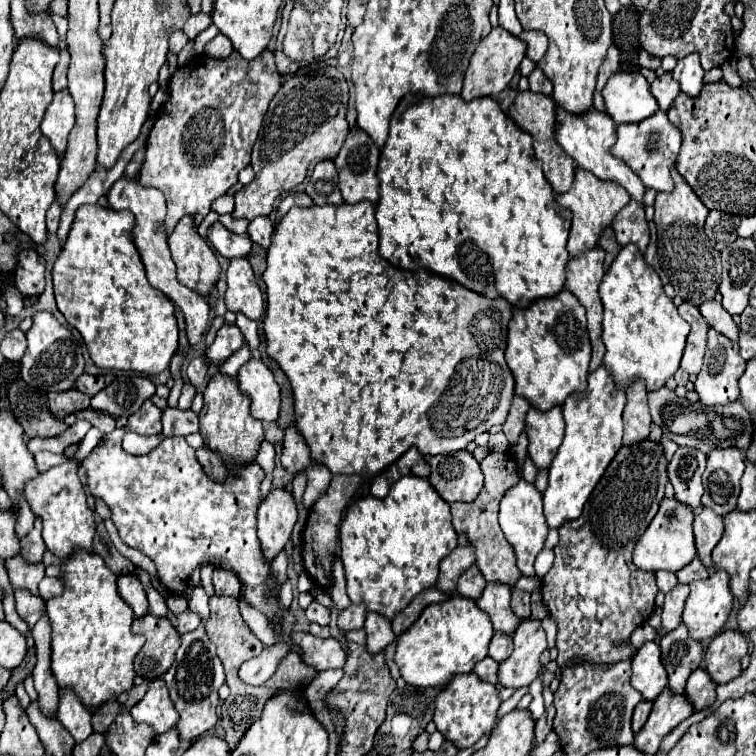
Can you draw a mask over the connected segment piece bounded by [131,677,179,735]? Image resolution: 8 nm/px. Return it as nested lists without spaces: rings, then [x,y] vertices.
[[[161,677],[149,683],[149,689],[143,699],[131,707],[131,715],[137,723],[151,723],[151,727],[155,727],[155,735],[175,727],[179,715]]]

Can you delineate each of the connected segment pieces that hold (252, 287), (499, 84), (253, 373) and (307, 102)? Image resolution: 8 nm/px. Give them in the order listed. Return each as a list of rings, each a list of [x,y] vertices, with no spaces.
[[[231,259],[227,269],[227,311],[243,313],[245,317],[259,321],[265,315],[263,293],[255,281],[253,269],[247,259]]]
[[[501,27],[491,29],[491,33],[485,39],[481,39],[475,53],[471,55],[469,67],[467,67],[465,77],[463,77],[461,99],[471,101],[477,97],[495,97],[497,93],[501,93],[507,87],[507,83],[511,81],[511,77],[515,75],[521,59],[525,57],[525,49],[527,47],[521,43],[519,37],[503,31]]]
[[[249,359],[237,375],[239,391],[251,397],[251,415],[259,421],[277,421],[279,385],[261,359]]]
[[[326,67],[323,74],[323,77],[293,75],[293,77],[283,79],[281,89],[277,91],[273,101],[269,103],[263,127],[261,127],[259,137],[257,137],[257,141],[253,145],[251,167],[255,169],[255,179],[249,185],[245,185],[241,191],[235,193],[235,209],[231,213],[233,219],[241,219],[243,217],[247,221],[253,221],[259,215],[267,217],[273,211],[273,207],[275,207],[275,199],[279,199],[279,195],[283,195],[283,193],[291,191],[293,187],[297,187],[307,177],[305,173],[307,173],[311,163],[325,161],[325,159],[333,161],[337,157],[337,153],[341,151],[343,141],[349,135],[349,123],[345,121],[349,87],[347,87],[345,79],[340,79],[342,75],[337,68]]]

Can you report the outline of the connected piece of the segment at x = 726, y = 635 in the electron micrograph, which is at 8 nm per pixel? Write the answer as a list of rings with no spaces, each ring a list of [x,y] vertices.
[[[727,629],[711,639],[705,653],[705,669],[715,683],[727,683],[741,675],[741,659],[747,655],[747,639],[739,629]]]

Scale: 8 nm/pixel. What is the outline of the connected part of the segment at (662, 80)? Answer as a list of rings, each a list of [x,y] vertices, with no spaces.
[[[663,73],[661,77],[657,77],[651,83],[651,93],[659,103],[659,109],[667,111],[671,107],[671,103],[675,101],[675,97],[679,95],[679,83],[675,83],[671,73]]]

